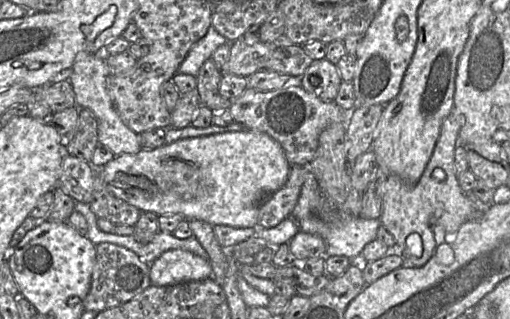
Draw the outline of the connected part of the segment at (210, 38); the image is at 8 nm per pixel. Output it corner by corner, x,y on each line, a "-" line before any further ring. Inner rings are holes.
211,26
207,34
191,47
177,73
197,76
203,63
225,43
228,43
228,40

